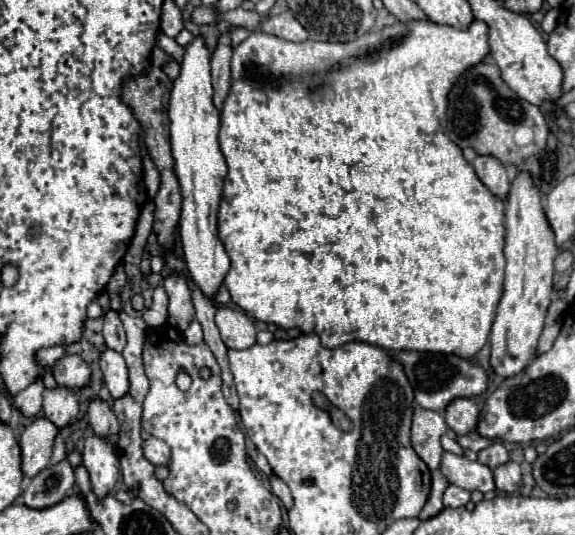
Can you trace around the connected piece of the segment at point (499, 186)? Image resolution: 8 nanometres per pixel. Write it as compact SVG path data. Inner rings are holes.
M477 156L473 162L473 168L475 168L479 180L491 190L491 194L497 200L505 202L505 198L509 194L509 180L507 180L505 166L493 156Z

